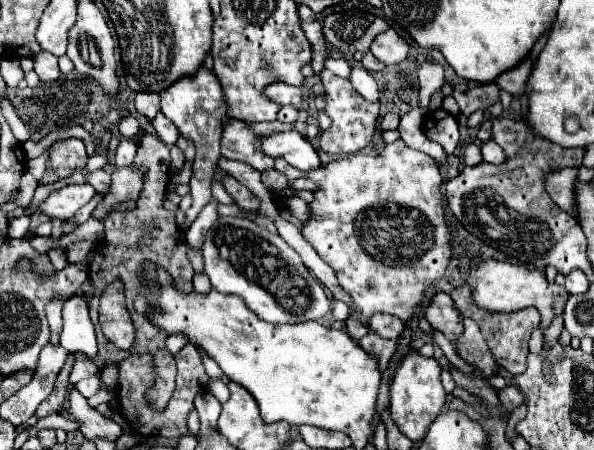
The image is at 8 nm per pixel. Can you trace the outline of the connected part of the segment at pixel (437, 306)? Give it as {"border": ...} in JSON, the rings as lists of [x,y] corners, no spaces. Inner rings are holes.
{"border":[[[436,292],[430,300],[430,304],[424,310],[426,320],[430,322],[432,328],[440,330],[452,344],[456,340],[456,336],[460,336],[460,324],[462,324],[462,316],[456,310],[452,298],[444,292]]]}

